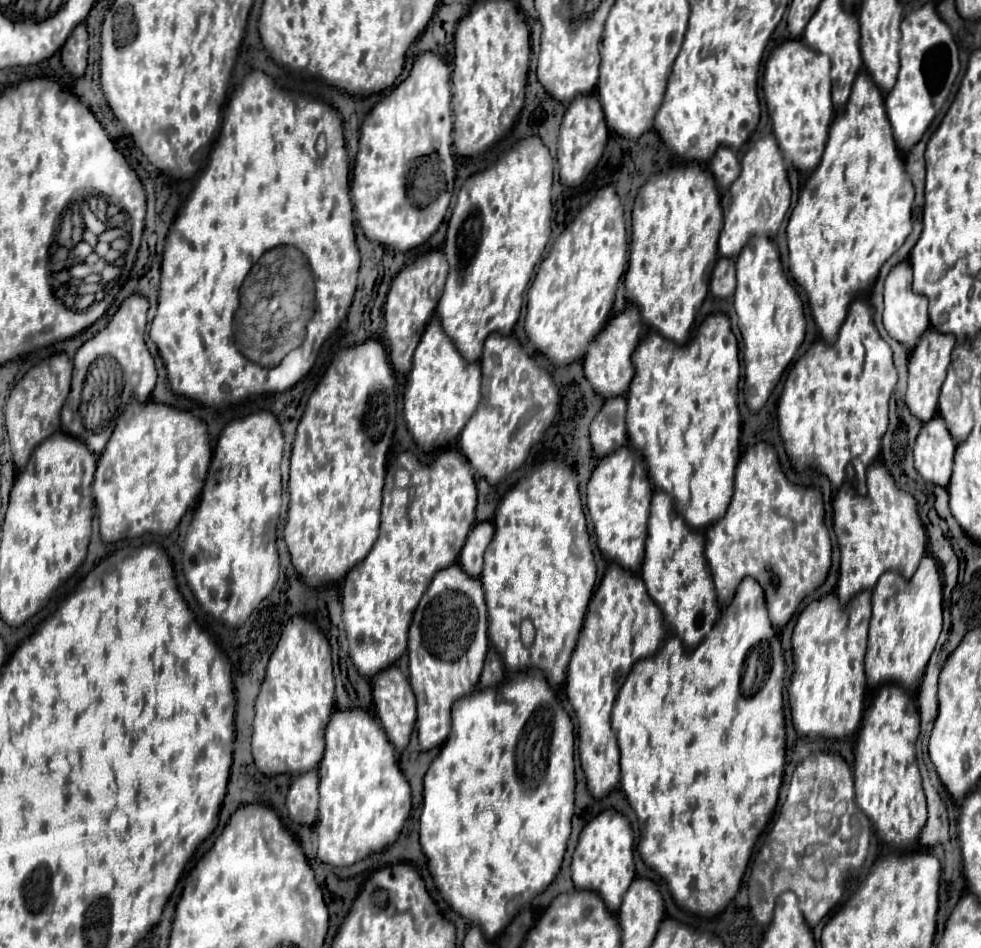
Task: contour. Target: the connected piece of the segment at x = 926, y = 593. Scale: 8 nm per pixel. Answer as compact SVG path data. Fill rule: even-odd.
M924 556L914 578L906 582L900 574L886 572L872 590L872 620L866 654L866 680L872 690L884 684L918 688L926 664L942 632L942 578L932 556Z

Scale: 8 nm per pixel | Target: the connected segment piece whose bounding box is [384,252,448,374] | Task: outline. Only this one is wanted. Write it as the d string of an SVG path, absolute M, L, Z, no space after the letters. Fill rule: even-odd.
M428 252L419 255L416 260L406 266L390 286L384 304L384 320L386 320L386 340L390 348L390 362L400 374L408 374L412 368L414 348L426 330L426 324L436 312L436 304L442 296L442 288L448 276L448 260L442 252Z

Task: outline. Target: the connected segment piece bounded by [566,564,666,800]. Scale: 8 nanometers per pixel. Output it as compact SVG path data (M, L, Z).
M610 564L606 570L594 598L590 600L584 630L580 634L580 640L576 644L576 650L570 660L568 668L568 678L566 678L566 696L576 712L578 720L578 738L580 738L580 766L586 776L586 786L588 794L596 800L606 798L620 782L620 768L618 768L618 744L614 742L614 734L610 728L610 712L614 706L614 700L618 698L618 692L630 672L630 668L640 660L640 658L650 658L658 648L662 646L666 636L666 626L660 608L650 600L642 578L638 574L632 574L624 570L618 564Z

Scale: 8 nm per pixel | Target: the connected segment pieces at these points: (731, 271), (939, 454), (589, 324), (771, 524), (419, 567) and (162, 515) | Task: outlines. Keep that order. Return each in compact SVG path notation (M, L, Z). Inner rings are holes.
M720 258L712 272L710 294L720 300L728 300L734 296L736 288L736 262L730 258Z
M934 416L922 426L914 446L914 466L922 480L938 484L940 488L948 488L954 452L954 438L950 436L944 420L940 416Z
M604 186L560 234L532 282L524 332L534 348L556 366L582 360L588 344L608 322L618 280L626 264L628 240L624 212L614 186Z
M764 442L756 444L736 466L734 496L726 516L706 528L704 556L720 608L730 604L740 580L752 576L766 592L770 620L780 632L800 602L824 584L832 566L820 490L794 486L782 472L774 448Z
M446 450L438 454L430 466L424 466L412 452L404 452L398 458L398 462L388 468L386 484L384 484L380 536L372 546L372 550L368 552L368 556L348 572L340 590L340 598L344 606L342 618L346 624L348 652L360 676L374 678L378 672L396 664L400 656L406 652L408 630L412 624L414 610L420 598L424 596L426 588L430 586L434 574L458 560L458 554L468 538L468 532L474 526L474 512L476 512L476 482L474 482L470 462L462 454L454 450ZM400 468L410 472L410 484L404 490L398 490L394 486L394 474Z
M132 400L98 458L92 484L102 540L108 544L146 532L170 536L188 508L200 498L210 456L202 420L166 404L138 404Z

